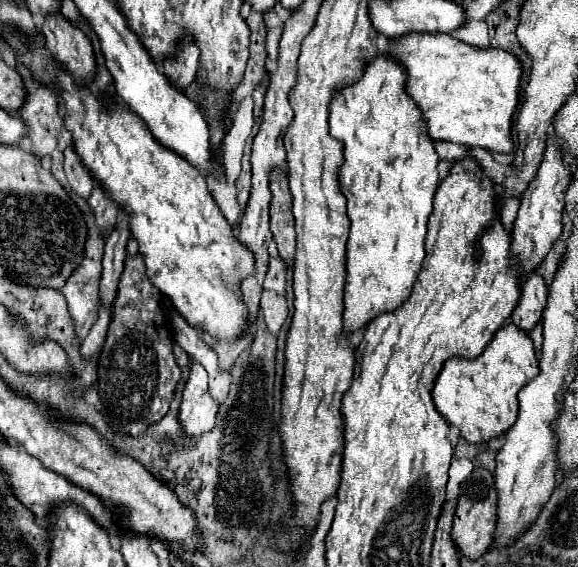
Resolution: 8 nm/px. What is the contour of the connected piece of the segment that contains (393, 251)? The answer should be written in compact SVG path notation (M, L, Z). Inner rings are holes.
M377 55L373 63L365 67L357 83L337 91L337 97L329 107L329 129L333 137L343 141L343 165L339 167L337 179L341 193L347 199L347 217L351 221L343 299L343 333L349 335L373 321L375 315L397 309L403 299L411 295L413 283L417 281L421 263L425 259L423 245L427 235L427 219L431 215L433 197L439 187L439 157L433 149L433 139L427 135L421 111L405 93L405 69L385 55Z

